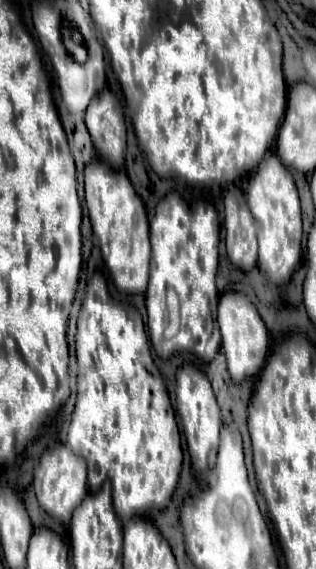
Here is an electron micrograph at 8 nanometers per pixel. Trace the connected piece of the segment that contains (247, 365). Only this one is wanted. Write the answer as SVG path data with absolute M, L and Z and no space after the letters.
M235 291L223 293L219 299L217 321L219 321L221 337L223 337L221 349L225 351L227 367L229 367L233 381L241 383L245 377L253 377L255 373L259 373L259 369L265 363L267 349L269 349L269 331L261 319L259 311L251 303L251 299L245 293L235 293Z

